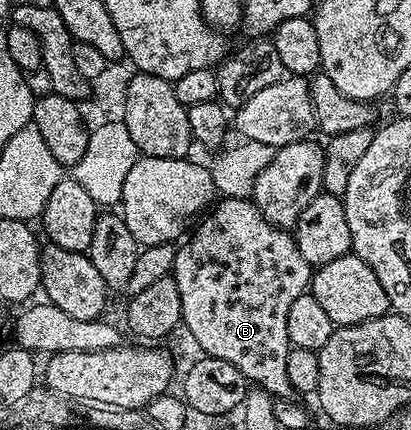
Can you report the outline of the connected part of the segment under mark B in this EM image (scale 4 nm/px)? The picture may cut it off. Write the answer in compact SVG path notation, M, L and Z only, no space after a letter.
M230 198L220 199L218 203L194 225L194 228L188 235L188 238L190 237L189 240L183 246L181 244L176 249L174 266L171 272L177 282L177 288L181 295L181 322L184 329L187 328L188 332L195 340L196 346L200 348L198 351L202 353L202 355L221 358L225 362L230 362L233 366L237 366L237 370L241 370L241 374L246 380L254 382L258 387L264 388L272 398L290 397L293 389L289 382L289 374L285 370L285 358L293 345L289 338L289 330L287 329L287 315L289 314L289 306L293 306L293 302L297 298L304 296L308 291L313 265L309 262L305 262L305 258L301 258L301 250L297 250L297 242L295 241L294 235L292 235L288 229L278 228L276 224L270 224L265 218L265 214L261 214L261 210L255 205L254 199L251 198L246 200L233 200Z

